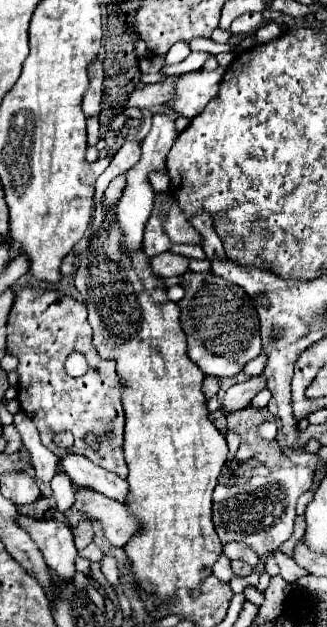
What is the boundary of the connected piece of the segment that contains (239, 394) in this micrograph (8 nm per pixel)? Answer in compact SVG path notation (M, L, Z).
M259 375L259 377L251 377L251 379L247 379L247 381L243 381L243 383L235 383L233 387L227 389L227 395L225 395L225 399L223 399L221 405L223 405L225 409L229 409L229 411L245 409L245 407L251 405L253 397L255 397L261 389L265 389L265 385L267 385L267 379L263 379L261 375Z

